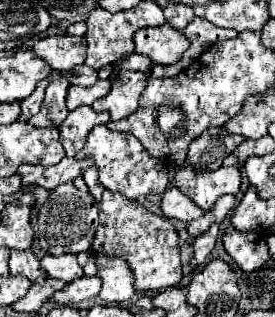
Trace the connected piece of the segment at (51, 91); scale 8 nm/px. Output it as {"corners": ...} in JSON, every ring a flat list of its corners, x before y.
{"corners":[[57,77,57,81,51,81,45,91,45,101,41,105,41,111,29,119,35,127,59,127,67,117,65,107,65,95,67,95,69,83,63,77]]}

